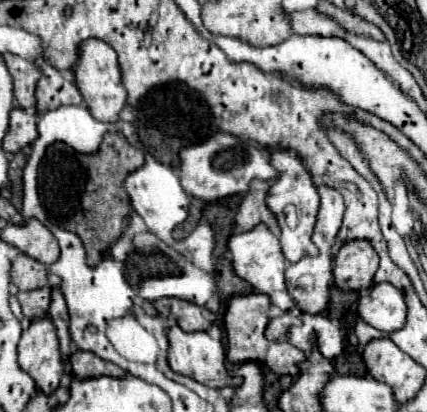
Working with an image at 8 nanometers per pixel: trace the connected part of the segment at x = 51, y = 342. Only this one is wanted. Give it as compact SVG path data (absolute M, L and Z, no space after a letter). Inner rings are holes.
M49 317L31 321L29 329L23 331L19 341L19 365L35 379L37 389L45 395L59 387L65 367L59 353L55 325Z

